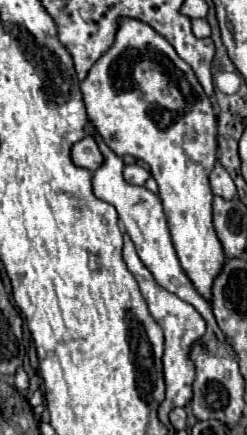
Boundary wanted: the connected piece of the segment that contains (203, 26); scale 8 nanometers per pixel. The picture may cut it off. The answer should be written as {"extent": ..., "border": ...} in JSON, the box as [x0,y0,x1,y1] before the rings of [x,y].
{"extent":[191,19,211,37],"border":[[[192,19],[191,27],[196,37],[209,37],[211,35],[211,29],[209,29],[209,23],[206,19]]]}

